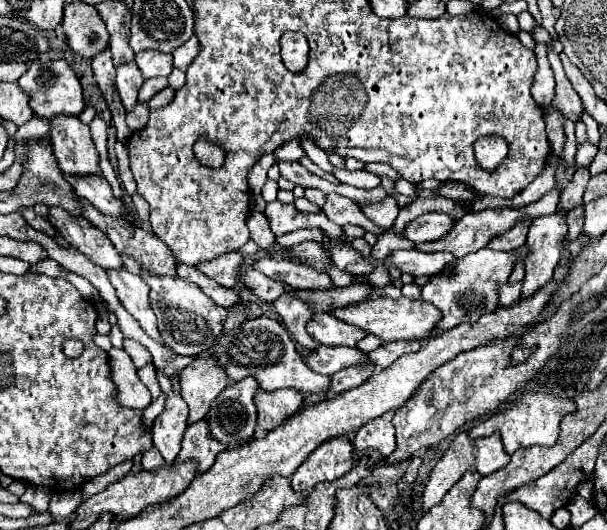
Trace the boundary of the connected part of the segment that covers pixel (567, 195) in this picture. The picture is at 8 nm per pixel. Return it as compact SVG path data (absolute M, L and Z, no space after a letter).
M580 169L574 173L574 181L562 191L562 199L558 203L557 211L570 211L578 205L582 205L582 195L584 195L584 189L588 185L588 179L590 179L588 169Z

